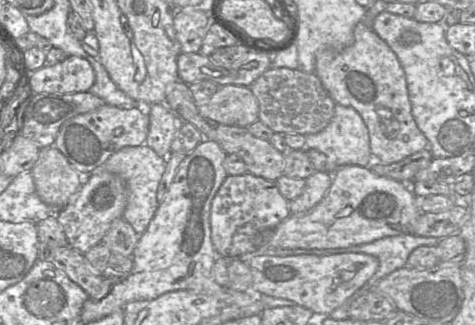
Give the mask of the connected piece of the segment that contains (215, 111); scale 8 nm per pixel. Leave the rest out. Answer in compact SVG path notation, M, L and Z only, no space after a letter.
M226 85L198 110L213 124L248 128L258 120L259 105L249 87Z

